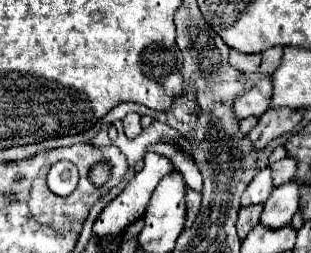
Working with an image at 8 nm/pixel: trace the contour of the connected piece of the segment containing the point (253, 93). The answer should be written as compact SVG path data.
M264 78L252 90L248 90L240 98L236 98L234 112L240 120L244 120L248 116L260 116L270 108L270 98L272 98L272 80Z

